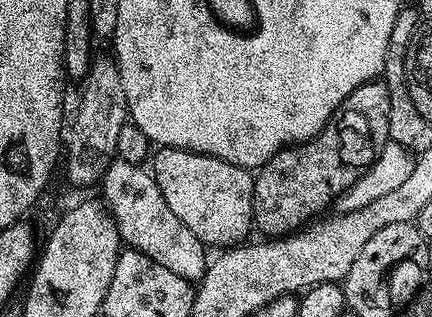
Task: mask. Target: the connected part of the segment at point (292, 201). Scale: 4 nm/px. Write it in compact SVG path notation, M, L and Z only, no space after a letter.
M376 79L368 85L357 87L349 99L337 107L334 115L327 120L327 126L316 137L298 145L282 149L273 159L260 165L254 174L253 187L253 225L263 235L287 235L298 230L306 217L330 206L343 190L348 189L366 169L375 162L375 156L385 147L389 131L389 91L382 80Z

